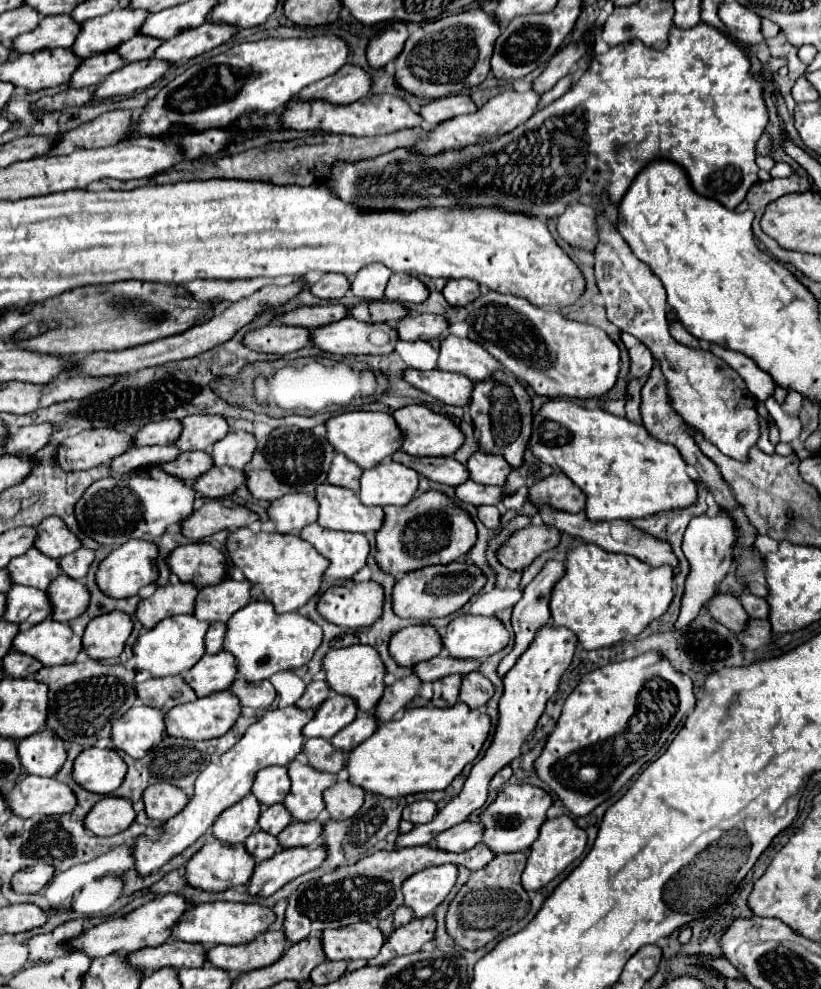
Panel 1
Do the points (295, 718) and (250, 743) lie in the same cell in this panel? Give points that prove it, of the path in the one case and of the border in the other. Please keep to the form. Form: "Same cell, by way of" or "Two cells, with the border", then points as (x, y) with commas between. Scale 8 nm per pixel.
Same cell, by way of (269, 732)

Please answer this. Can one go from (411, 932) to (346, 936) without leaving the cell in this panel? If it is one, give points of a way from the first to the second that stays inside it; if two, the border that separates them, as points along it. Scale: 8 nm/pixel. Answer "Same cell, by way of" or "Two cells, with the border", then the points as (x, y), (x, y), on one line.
Two cells, with the border (367, 960), (373, 959), (374, 957), (376, 957), (376, 955), (378, 955), (380, 949), (383, 947), (383, 944), (386, 942), (386, 939)

